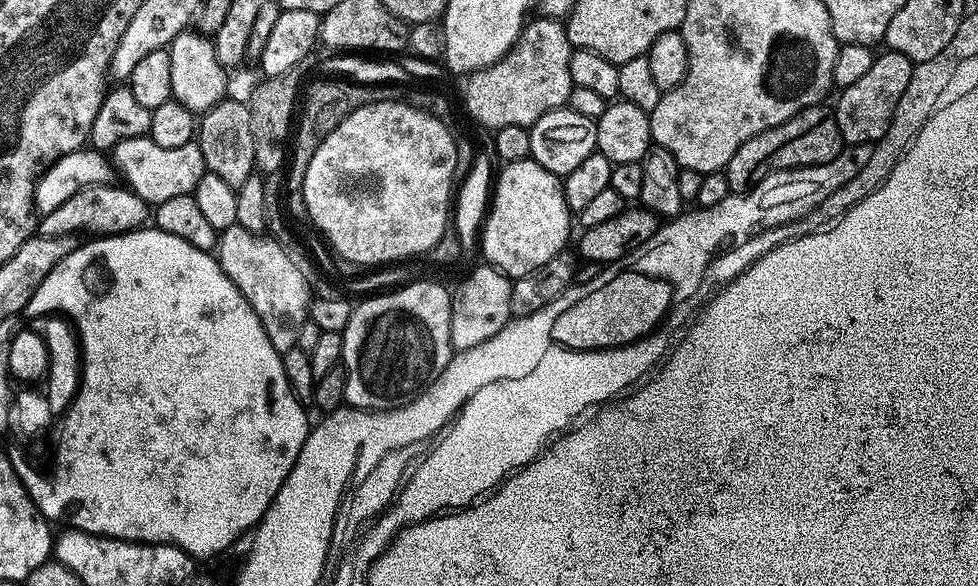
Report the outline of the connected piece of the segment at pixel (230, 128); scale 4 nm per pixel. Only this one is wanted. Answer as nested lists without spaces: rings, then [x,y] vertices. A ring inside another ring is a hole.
[[[242,99],[219,100],[198,120],[198,143],[209,173],[216,175],[232,189],[239,189],[256,172],[254,130],[247,103]]]

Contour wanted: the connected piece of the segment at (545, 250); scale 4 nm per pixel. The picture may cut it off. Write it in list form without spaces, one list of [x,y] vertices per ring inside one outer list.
[[[531,158],[522,162],[505,164],[495,177],[490,207],[482,225],[482,246],[484,242],[484,256],[488,259],[485,261],[491,267],[499,268],[509,278],[528,276],[542,266],[546,266],[550,258],[559,256],[565,251],[564,243],[568,240],[568,231],[571,230],[572,224],[574,228],[574,220],[568,211],[568,203],[564,197],[561,177],[546,170],[539,162]]]

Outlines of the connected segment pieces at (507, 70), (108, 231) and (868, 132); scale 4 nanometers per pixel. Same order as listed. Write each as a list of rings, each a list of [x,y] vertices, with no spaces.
[[[539,19],[527,25],[515,47],[503,59],[467,77],[464,104],[469,114],[489,130],[502,126],[528,128],[542,114],[569,103],[574,87],[570,70],[574,49],[568,40],[568,29],[559,19]]]
[[[89,184],[87,188],[77,188],[76,193],[58,210],[50,210],[50,214],[42,217],[38,224],[39,235],[61,236],[62,234],[81,234],[80,232],[100,232],[104,236],[118,236],[135,233],[150,220],[150,205],[132,192],[127,186],[106,184]]]
[[[888,50],[885,53],[879,53],[865,76],[843,89],[837,104],[834,104],[838,128],[845,145],[856,147],[860,144],[876,144],[885,139],[897,104],[904,99],[915,63],[901,52]]]

